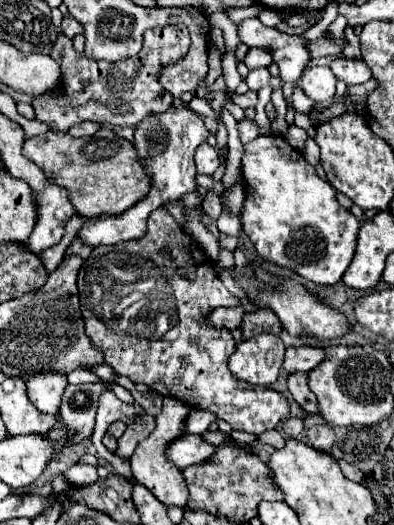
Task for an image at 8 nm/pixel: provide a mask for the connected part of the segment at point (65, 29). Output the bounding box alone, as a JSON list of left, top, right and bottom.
[61,16,83,38]

